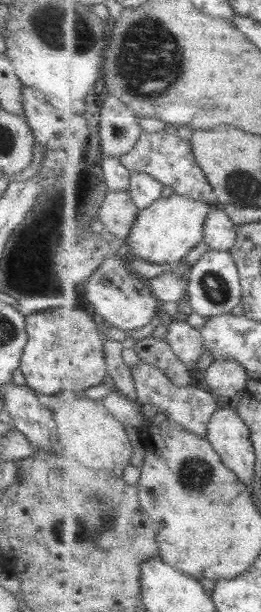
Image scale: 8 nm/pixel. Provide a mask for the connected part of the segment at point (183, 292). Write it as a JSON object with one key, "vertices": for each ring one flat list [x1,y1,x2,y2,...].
{"vertices":[[183,260,183,262,175,264,174,269,169,273,164,273,146,282,161,303,177,303,178,301,185,300,185,297,188,295,189,279,186,279,186,275,190,273,191,268,192,265,188,265]]}

